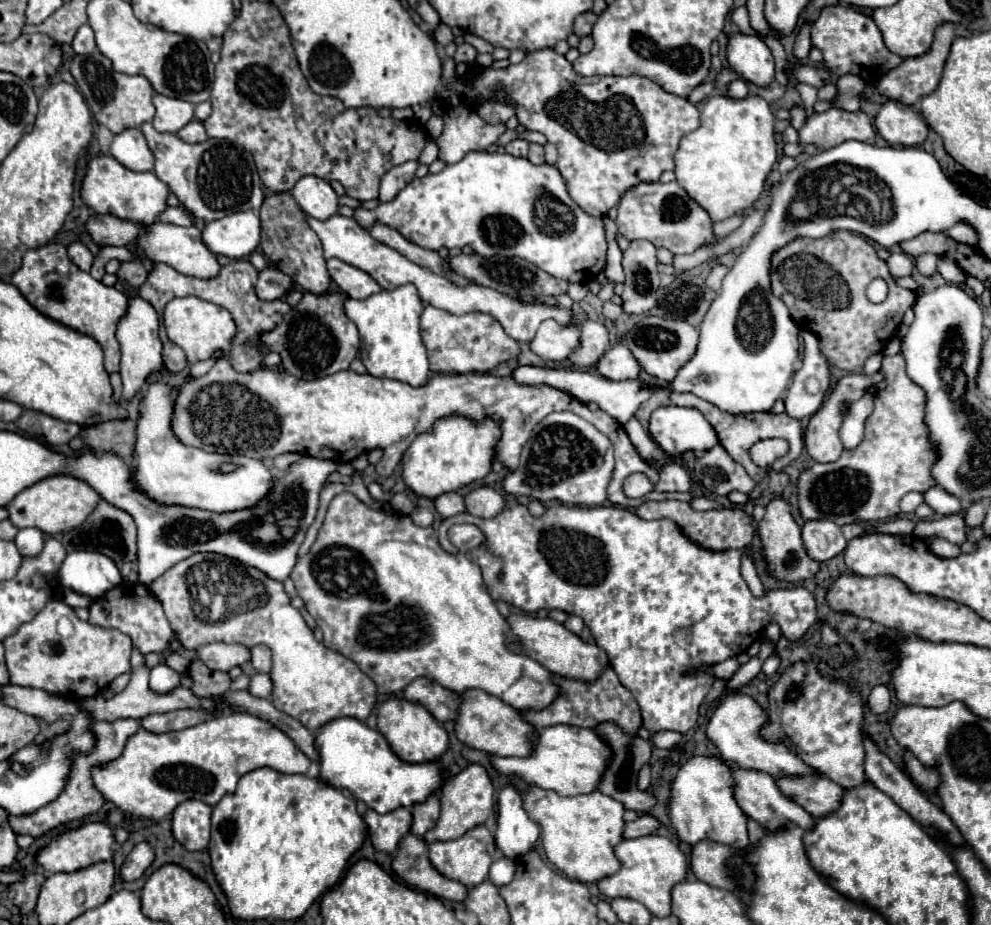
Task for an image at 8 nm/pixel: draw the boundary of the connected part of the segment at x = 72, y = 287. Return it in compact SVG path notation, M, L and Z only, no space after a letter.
M50 242L34 252L26 252L22 268L12 276L12 284L24 294L24 298L52 320L58 320L82 334L92 336L104 350L106 372L118 372L120 344L116 340L116 326L126 312L126 296L116 288L104 286L88 272L82 272L66 256L66 248L58 242Z

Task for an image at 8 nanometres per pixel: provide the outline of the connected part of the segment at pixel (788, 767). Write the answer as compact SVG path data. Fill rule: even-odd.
M730 692L718 700L714 714L706 724L706 738L716 744L722 760L734 762L742 768L758 768L770 776L778 776L778 772L810 772L810 768L806 768L806 764L802 764L786 744L768 742L760 736L758 728L762 726L762 720L766 720L766 714L752 696Z

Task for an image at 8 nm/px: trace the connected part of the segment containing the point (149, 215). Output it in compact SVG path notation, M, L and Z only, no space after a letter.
M98 156L88 162L80 194L84 204L98 214L112 214L134 224L152 224L166 210L170 188L152 172L132 172L112 156Z

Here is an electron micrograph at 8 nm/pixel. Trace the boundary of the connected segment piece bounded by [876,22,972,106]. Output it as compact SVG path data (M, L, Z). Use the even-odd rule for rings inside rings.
M944 22L940 24L936 30L934 30L934 42L930 46L930 50L922 56L914 56L914 58L904 58L900 66L892 68L888 74L884 74L880 80L878 80L878 86L876 90L892 100L900 100L908 106L914 106L922 96L934 92L934 88L938 86L940 82L940 76L942 76L942 68L944 68L944 62L948 58L948 52L950 52L950 46L952 46L952 40L958 38L958 36L968 36L972 34L972 30L968 30L964 24L956 24L956 22Z

